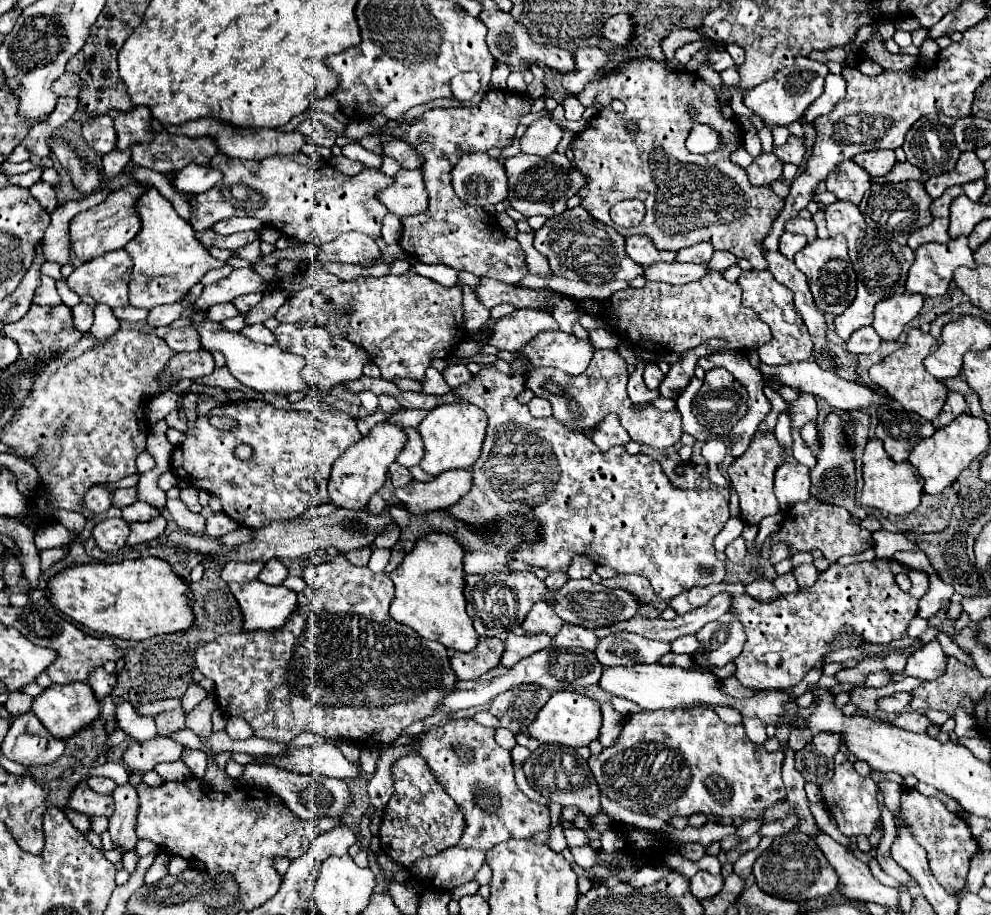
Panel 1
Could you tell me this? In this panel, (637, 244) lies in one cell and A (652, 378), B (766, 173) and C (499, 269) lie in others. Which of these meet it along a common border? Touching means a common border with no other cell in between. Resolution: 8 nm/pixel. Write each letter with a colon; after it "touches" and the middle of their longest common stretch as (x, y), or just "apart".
A: apart
B: apart
C: apart

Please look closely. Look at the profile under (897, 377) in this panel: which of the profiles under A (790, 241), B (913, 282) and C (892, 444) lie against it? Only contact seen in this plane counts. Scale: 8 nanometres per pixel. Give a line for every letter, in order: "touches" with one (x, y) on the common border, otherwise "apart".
A: apart
B: apart
C: touches (917, 414)

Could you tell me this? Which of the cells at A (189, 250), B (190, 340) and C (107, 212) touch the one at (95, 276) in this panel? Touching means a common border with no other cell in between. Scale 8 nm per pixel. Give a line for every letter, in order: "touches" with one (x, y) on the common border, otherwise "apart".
A: touches (129, 275)
B: apart
C: touches (103, 254)

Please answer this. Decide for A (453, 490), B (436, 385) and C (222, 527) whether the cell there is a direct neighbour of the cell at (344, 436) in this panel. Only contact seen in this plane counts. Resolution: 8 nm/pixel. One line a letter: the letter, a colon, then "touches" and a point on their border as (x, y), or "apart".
A: apart
B: apart
C: touches (231, 518)

